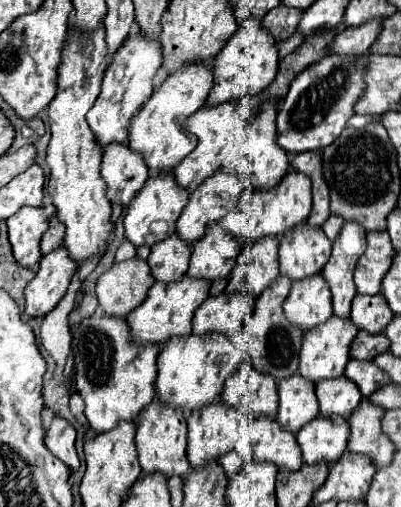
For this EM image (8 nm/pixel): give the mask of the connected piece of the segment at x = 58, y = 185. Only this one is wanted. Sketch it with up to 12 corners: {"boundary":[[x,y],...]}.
{"boundary":[[69,27],[49,103],[47,195],[81,267],[105,255],[111,203],[85,121],[105,29]]}

